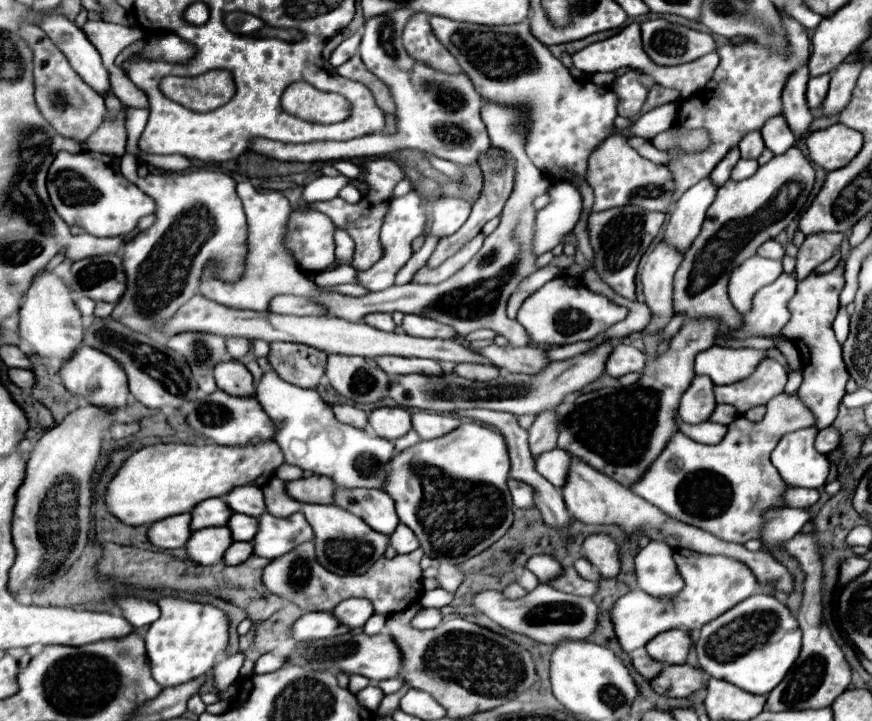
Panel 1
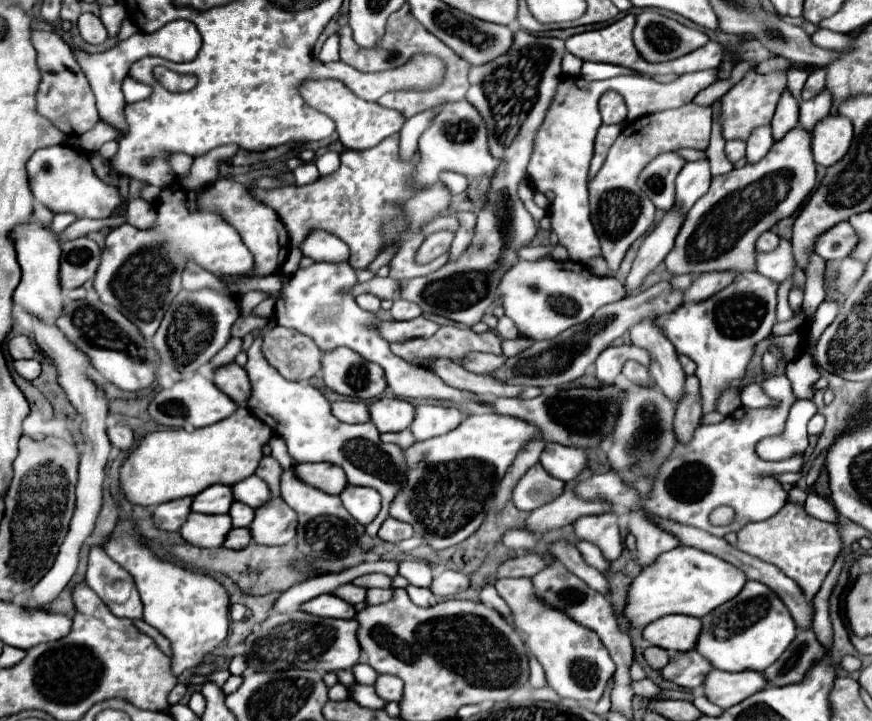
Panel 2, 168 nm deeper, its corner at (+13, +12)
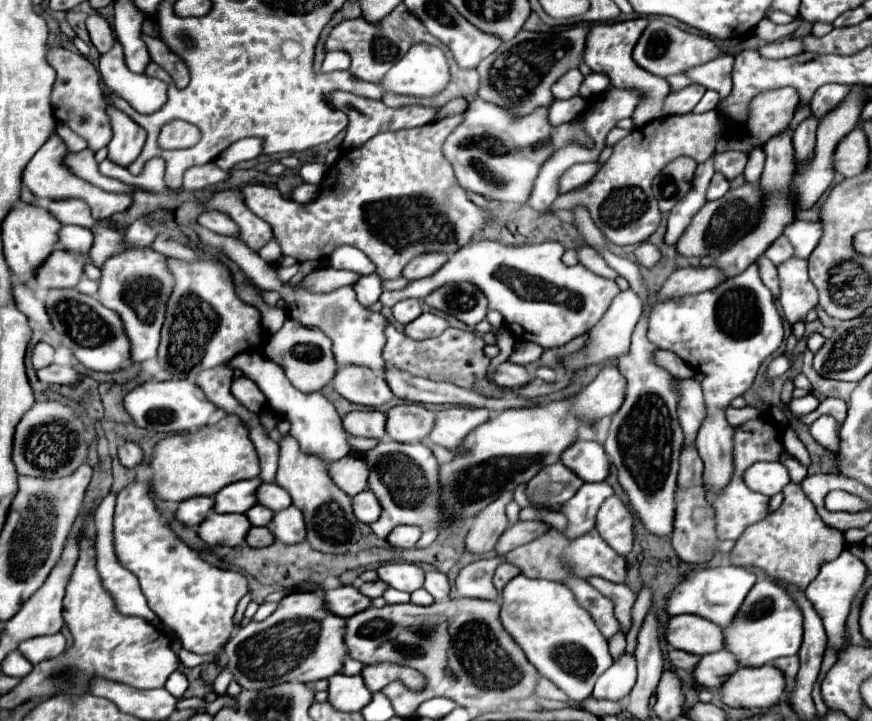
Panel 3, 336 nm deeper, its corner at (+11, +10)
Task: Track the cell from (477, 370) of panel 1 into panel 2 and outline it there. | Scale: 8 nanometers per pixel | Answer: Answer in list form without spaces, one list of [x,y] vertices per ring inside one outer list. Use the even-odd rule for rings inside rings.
[[[469,352],[467,356],[461,358],[461,366],[475,372],[475,374],[491,374],[499,364],[503,364],[505,356],[495,356],[495,354],[485,354],[485,352]]]

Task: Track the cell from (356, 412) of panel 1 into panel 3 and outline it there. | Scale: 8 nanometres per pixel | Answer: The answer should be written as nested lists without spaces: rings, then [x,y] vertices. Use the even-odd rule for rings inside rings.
[[[361,410],[361,412],[347,414],[343,418],[343,428],[349,434],[353,434],[353,436],[385,440],[387,438],[385,422],[387,422],[385,412],[379,412],[379,410]]]

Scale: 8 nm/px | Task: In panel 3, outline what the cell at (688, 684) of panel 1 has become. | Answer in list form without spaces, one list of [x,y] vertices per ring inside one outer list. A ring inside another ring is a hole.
[[[721,650],[721,652],[705,654],[697,664],[697,668],[693,670],[693,676],[699,686],[711,690],[721,686],[737,668],[739,662],[735,660],[735,656],[729,654],[729,650]]]

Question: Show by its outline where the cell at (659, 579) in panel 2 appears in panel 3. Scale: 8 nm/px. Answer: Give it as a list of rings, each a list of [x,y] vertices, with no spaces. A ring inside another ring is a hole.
[[[717,566],[717,568],[705,568],[691,572],[687,580],[683,580],[667,598],[667,612],[671,616],[677,614],[701,614],[709,618],[711,622],[717,622],[719,626],[729,626],[733,618],[737,616],[745,596],[757,582],[757,576],[745,568],[737,566]]]

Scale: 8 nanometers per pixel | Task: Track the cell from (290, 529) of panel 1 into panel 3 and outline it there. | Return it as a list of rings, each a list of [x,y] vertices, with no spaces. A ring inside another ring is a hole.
[[[289,506],[287,510],[277,512],[273,522],[269,524],[269,528],[273,530],[275,538],[283,544],[297,544],[297,542],[305,540],[305,536],[307,536],[303,514],[295,506]]]

